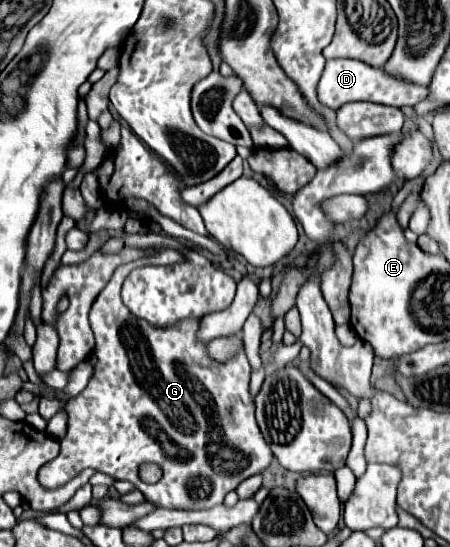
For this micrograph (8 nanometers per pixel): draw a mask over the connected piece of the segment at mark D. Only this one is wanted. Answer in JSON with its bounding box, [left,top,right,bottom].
[318,59,428,109]

